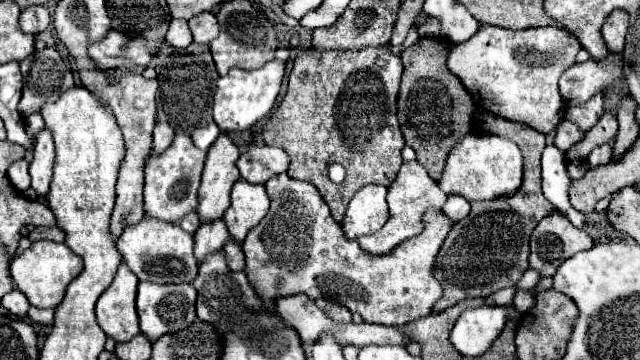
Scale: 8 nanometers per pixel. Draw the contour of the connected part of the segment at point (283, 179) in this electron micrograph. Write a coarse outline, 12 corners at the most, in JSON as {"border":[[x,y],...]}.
{"border":[[265,183],[247,279],[261,299],[305,293],[367,323],[405,325],[443,289],[453,221],[373,257],[315,185]]}

